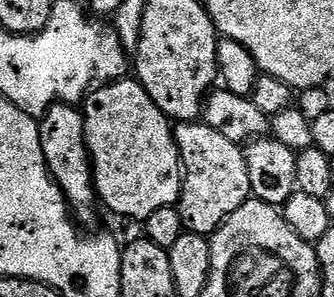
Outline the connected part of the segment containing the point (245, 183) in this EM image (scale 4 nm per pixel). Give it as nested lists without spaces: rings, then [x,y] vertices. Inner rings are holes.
[[[203,121],[181,123],[175,128],[182,164],[182,186],[178,210],[185,232],[211,237],[252,193],[241,144],[222,137]]]

